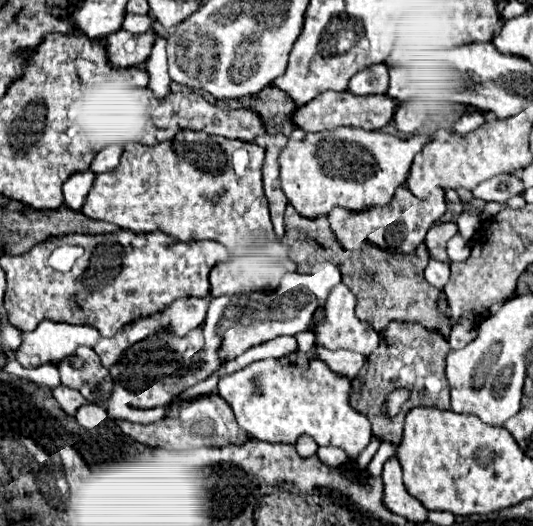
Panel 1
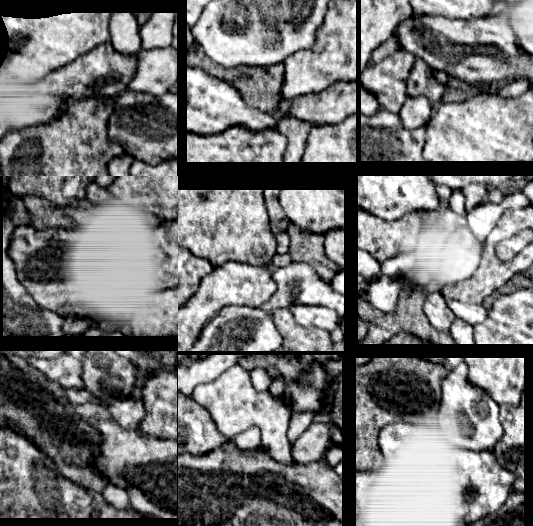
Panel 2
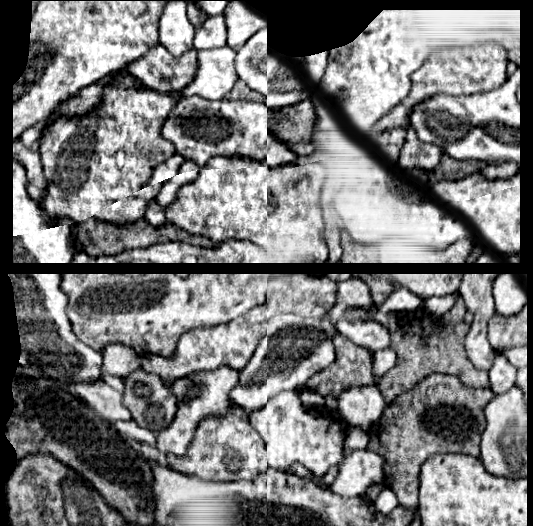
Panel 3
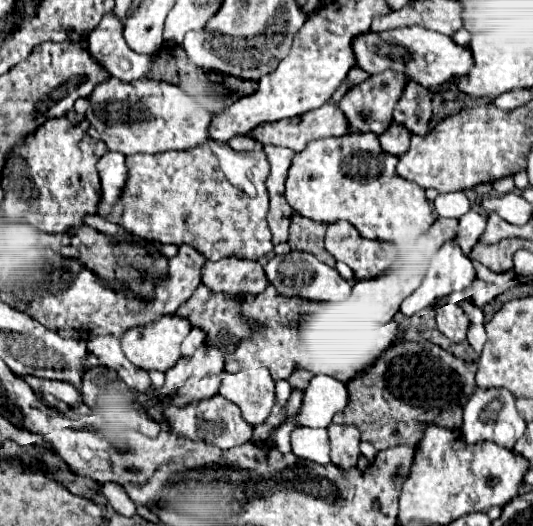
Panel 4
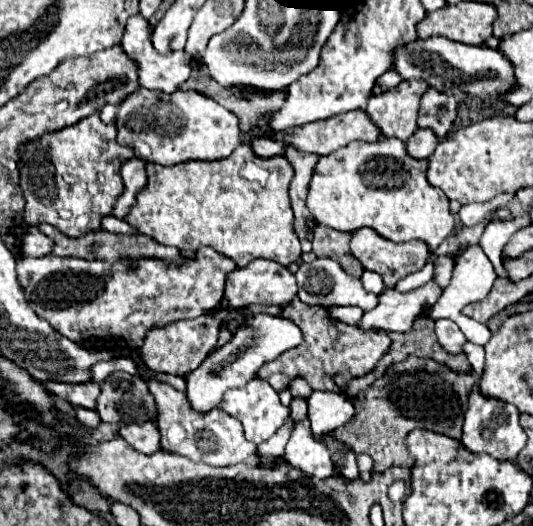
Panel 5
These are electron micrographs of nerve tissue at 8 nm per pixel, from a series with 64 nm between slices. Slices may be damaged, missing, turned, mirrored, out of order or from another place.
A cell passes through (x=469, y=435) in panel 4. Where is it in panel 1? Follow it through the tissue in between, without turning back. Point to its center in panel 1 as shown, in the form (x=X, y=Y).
(x=486, y=379)

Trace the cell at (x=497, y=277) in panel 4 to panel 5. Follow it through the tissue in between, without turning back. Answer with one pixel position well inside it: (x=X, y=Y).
(x=495, y=237)

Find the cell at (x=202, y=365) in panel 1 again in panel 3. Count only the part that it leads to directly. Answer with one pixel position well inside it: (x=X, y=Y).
(x=201, y=396)

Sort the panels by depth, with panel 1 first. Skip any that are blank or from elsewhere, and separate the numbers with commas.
1, 3, 2, 5, 4

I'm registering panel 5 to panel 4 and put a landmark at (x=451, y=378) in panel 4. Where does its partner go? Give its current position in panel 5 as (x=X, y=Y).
(x=452, y=394)

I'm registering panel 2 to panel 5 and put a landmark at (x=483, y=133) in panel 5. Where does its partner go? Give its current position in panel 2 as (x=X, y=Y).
(x=475, y=106)

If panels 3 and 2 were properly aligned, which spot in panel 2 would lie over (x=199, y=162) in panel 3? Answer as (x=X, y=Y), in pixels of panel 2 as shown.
(x=149, y=159)

